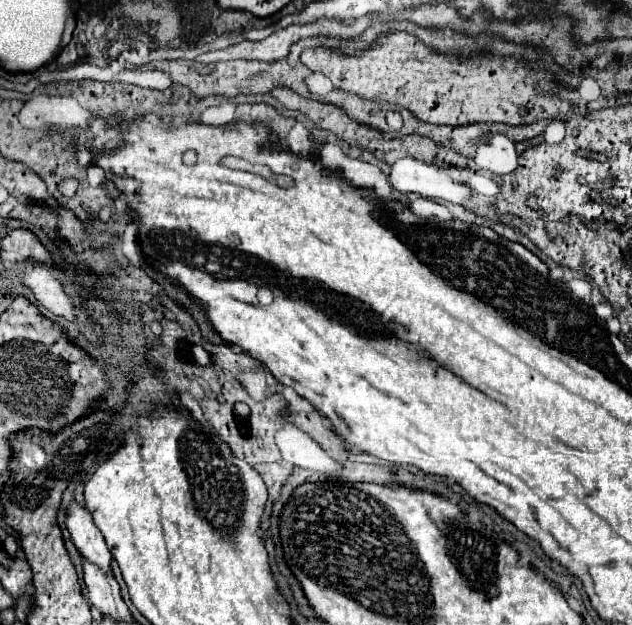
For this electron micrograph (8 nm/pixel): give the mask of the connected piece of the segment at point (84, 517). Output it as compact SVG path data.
M73 503L69 507L69 515L67 515L67 529L71 533L73 543L81 551L81 555L95 567L111 573L113 557L105 545L105 539L101 537L101 531L93 525L91 513L87 509L79 507L77 503Z

